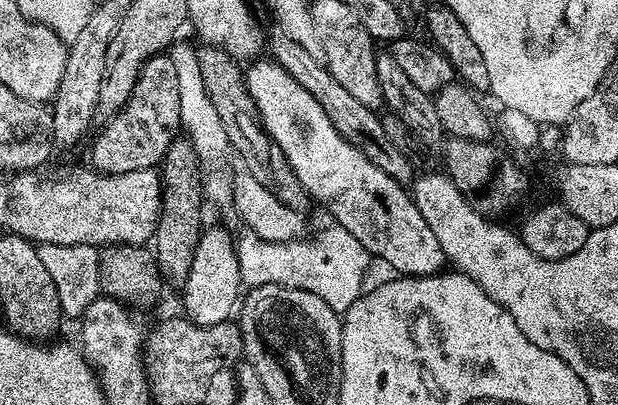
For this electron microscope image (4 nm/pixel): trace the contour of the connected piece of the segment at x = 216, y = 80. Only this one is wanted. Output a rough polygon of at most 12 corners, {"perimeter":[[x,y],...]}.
{"perimeter":[[197,52],[207,95],[245,174],[284,206],[312,200],[260,124],[239,62]]}

